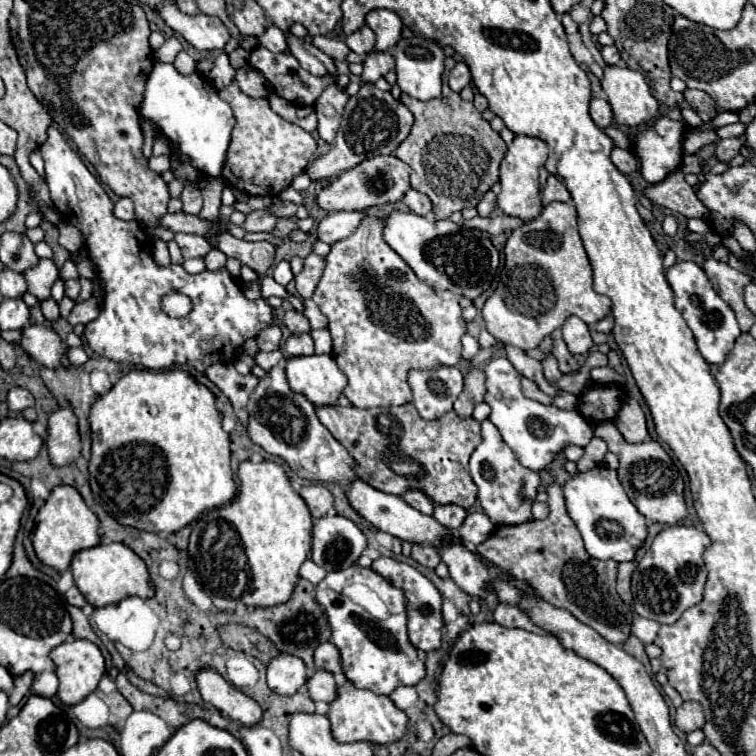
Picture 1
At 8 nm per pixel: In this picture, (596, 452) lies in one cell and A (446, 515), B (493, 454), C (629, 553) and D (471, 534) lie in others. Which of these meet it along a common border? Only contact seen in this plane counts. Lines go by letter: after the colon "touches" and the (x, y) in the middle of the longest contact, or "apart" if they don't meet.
A: apart
B: apart
C: touches (589, 469)
D: apart

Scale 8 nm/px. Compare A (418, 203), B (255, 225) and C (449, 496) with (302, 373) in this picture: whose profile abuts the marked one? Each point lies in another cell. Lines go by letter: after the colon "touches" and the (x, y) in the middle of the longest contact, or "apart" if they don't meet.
A: apart
B: apart
C: touches (326, 404)

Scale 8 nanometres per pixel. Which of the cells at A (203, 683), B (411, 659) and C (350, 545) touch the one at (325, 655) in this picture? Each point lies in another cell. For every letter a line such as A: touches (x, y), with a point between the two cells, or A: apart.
A: apart
B: touches (340, 654)
C: apart

